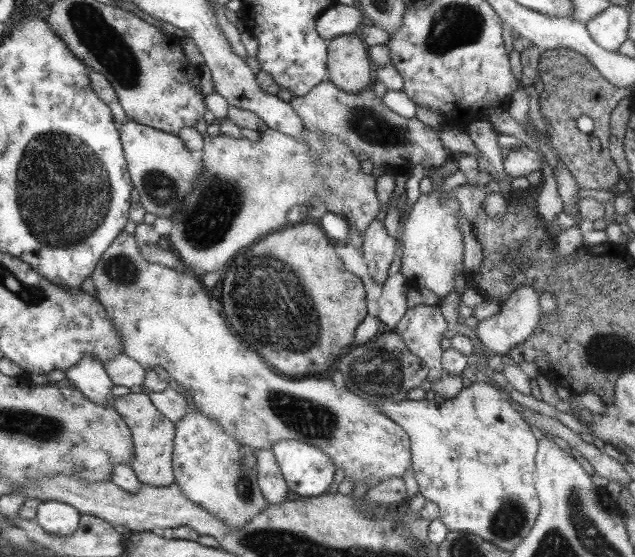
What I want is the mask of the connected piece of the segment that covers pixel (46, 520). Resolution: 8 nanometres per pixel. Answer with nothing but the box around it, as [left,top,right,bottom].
[35,501,81,536]

